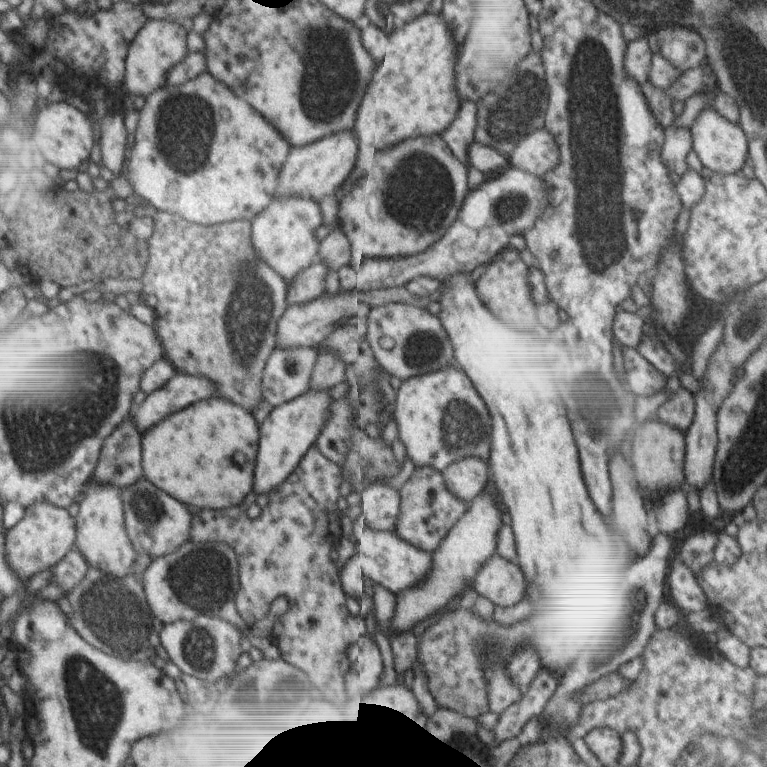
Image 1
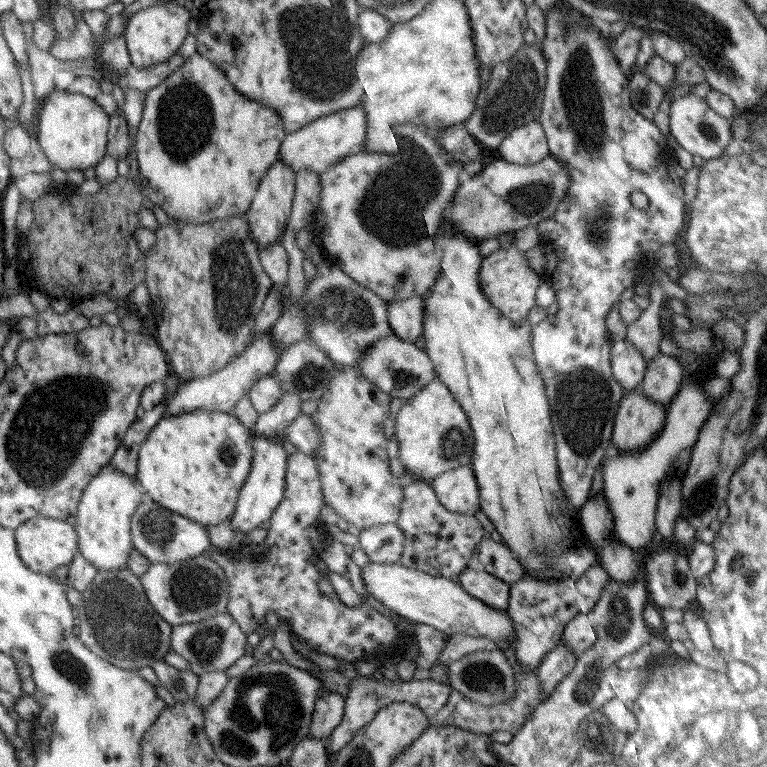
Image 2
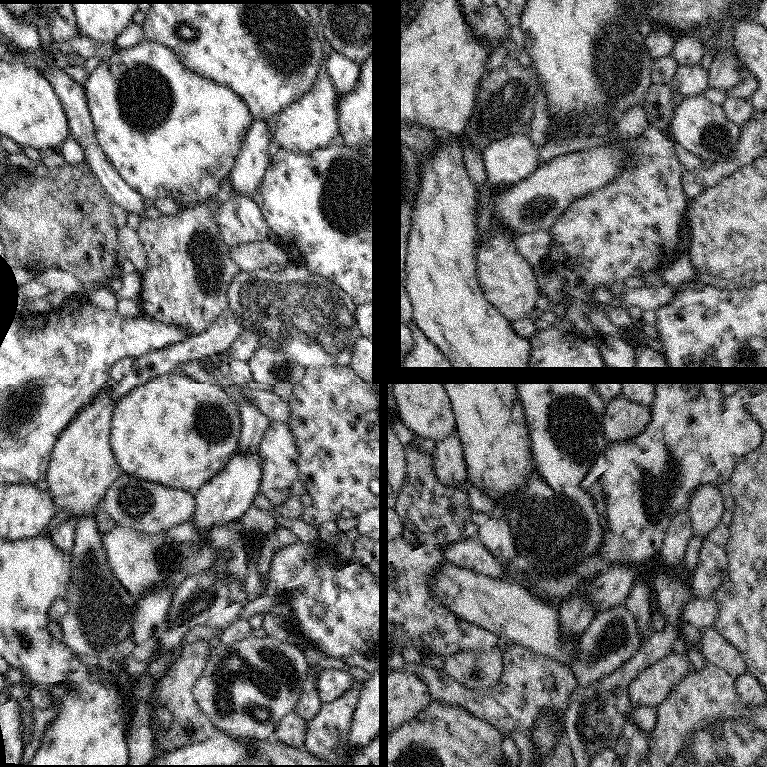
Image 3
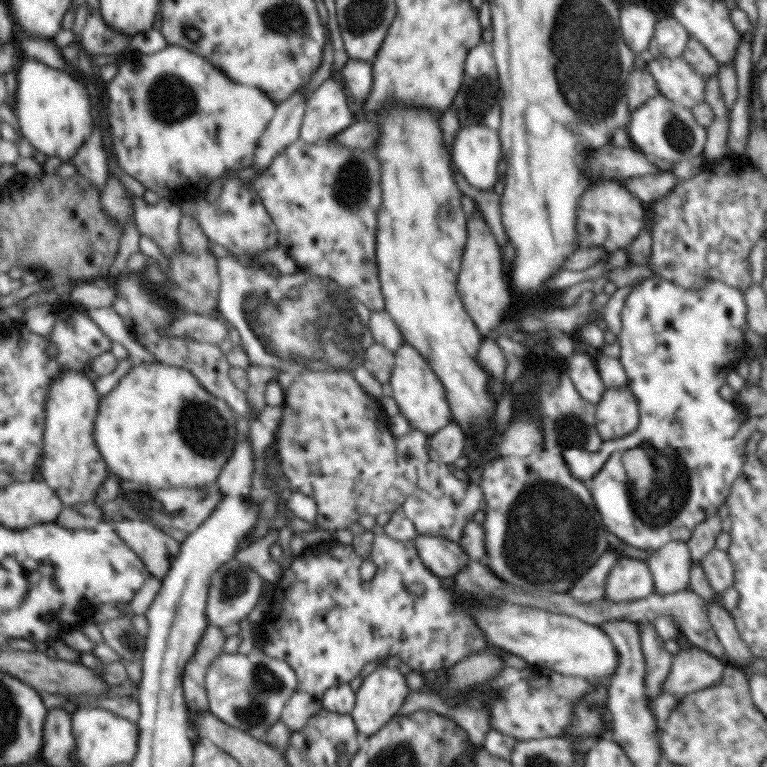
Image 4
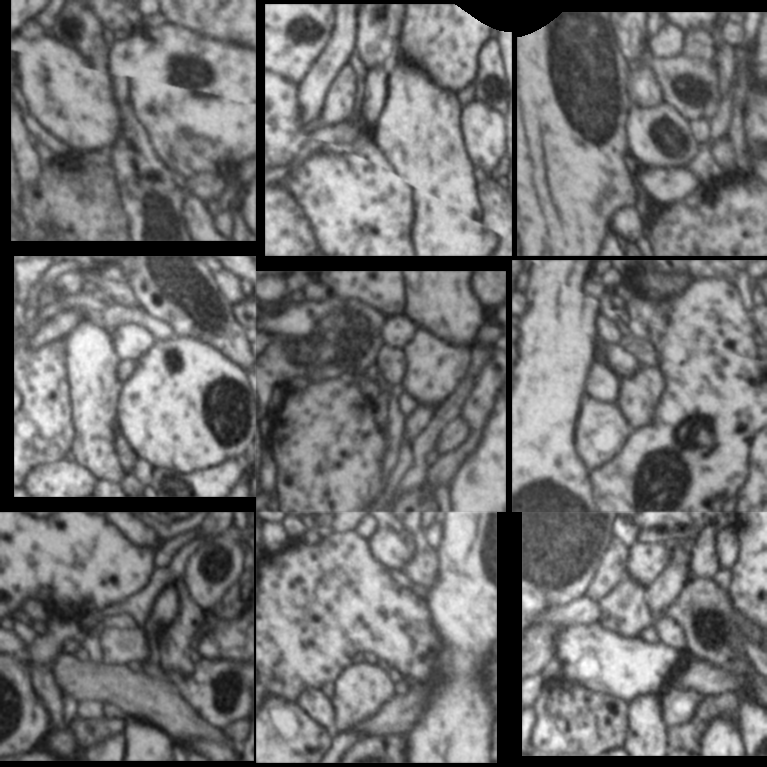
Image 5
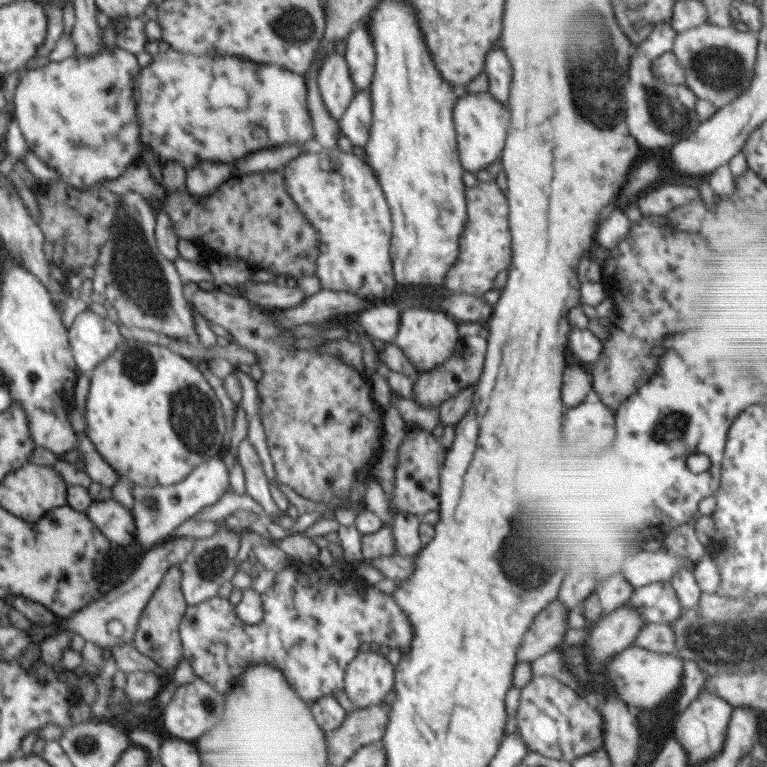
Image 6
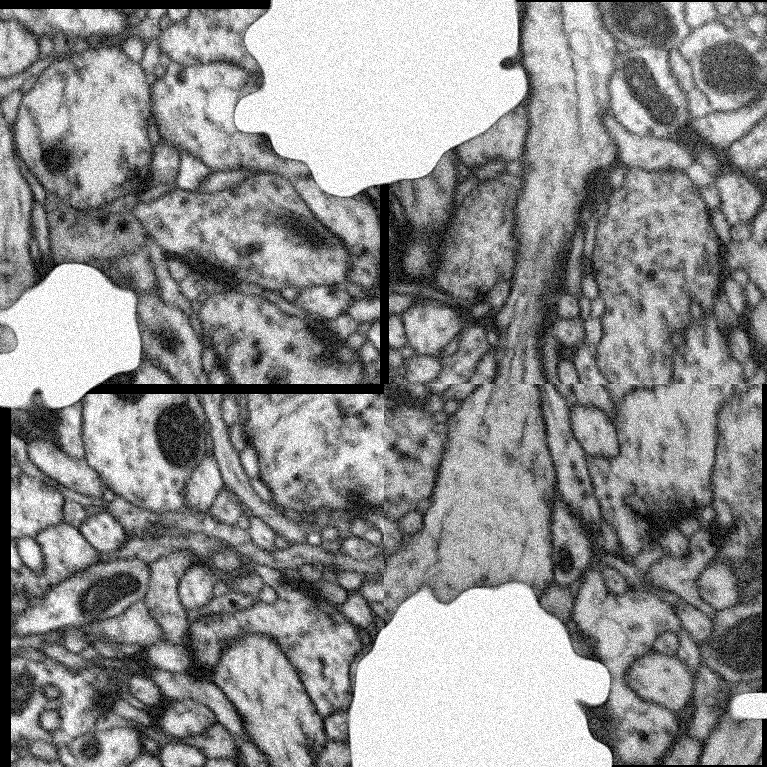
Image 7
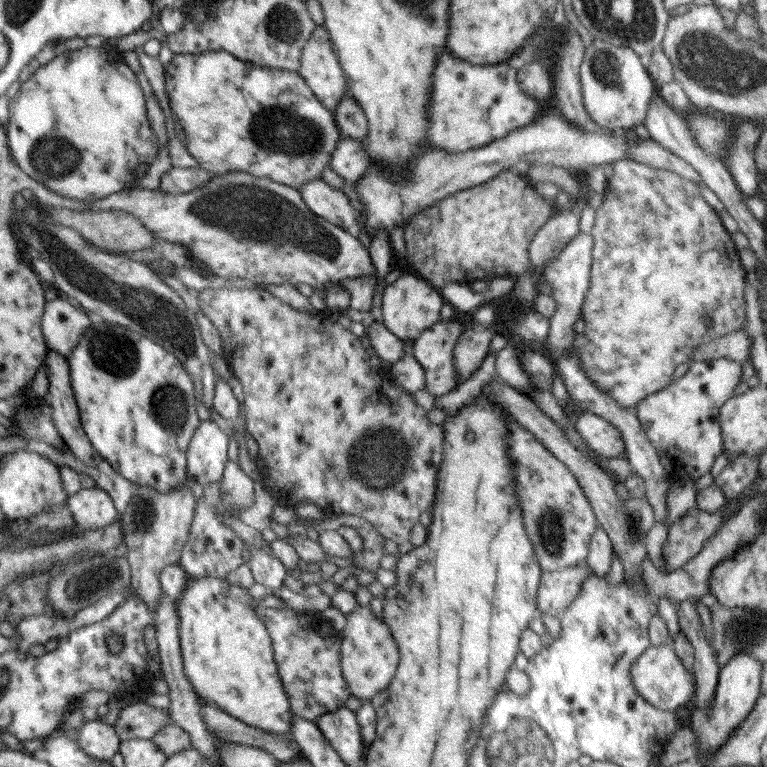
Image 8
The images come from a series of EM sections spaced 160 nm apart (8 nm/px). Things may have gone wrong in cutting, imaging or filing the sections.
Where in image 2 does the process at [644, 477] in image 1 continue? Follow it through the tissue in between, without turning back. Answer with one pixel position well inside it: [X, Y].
[637, 422]

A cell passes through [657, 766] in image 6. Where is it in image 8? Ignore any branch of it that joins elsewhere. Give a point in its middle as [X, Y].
[681, 748]

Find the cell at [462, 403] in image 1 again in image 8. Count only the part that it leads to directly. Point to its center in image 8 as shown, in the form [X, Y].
[409, 306]

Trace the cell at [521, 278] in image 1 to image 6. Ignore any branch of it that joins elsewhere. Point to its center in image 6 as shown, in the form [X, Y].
[485, 245]

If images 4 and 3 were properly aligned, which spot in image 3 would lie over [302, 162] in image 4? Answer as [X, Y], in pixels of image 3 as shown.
[285, 161]

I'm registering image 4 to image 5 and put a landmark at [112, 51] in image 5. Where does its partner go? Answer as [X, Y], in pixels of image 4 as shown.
[115, 74]

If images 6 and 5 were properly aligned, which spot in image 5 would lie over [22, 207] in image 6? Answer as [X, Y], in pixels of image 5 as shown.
[36, 189]

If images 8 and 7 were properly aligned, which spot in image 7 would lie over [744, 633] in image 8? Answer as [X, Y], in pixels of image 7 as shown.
[755, 637]

